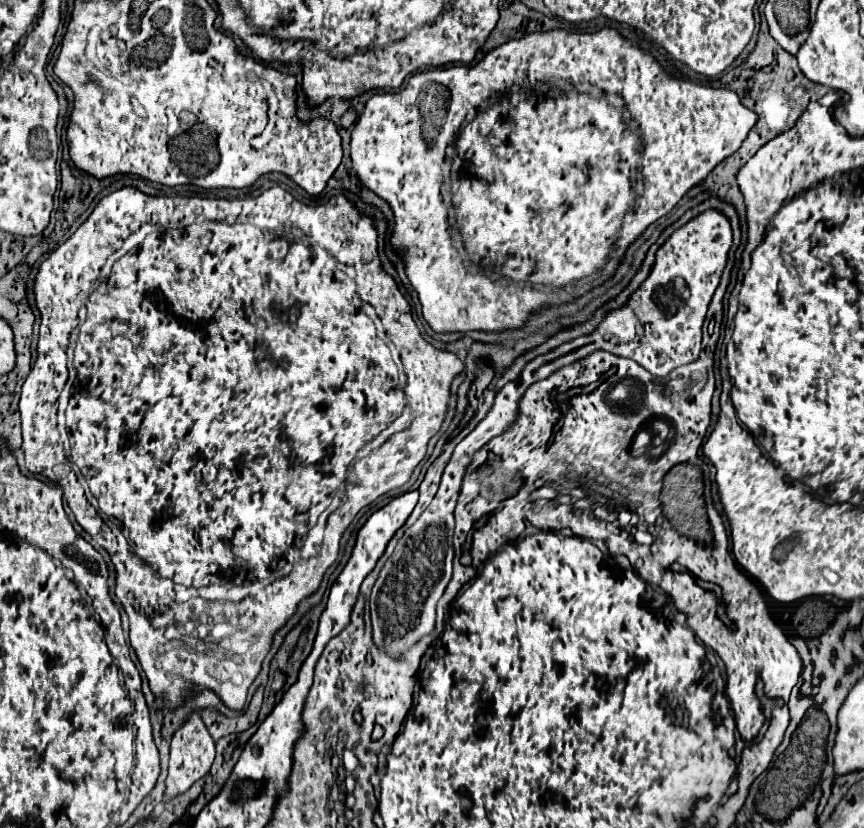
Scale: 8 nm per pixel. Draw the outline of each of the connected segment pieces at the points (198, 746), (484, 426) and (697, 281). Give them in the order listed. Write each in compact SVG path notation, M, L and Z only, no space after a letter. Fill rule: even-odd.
M192 714L190 720L174 734L172 744L170 744L170 768L168 768L168 778L166 778L164 800L186 792L196 780L200 780L202 776L208 774L212 762L214 762L214 740L208 734L202 718L198 714Z
M528 366L520 374L516 382L508 382L502 392L498 392L496 402L488 416L456 446L450 464L444 470L438 494L434 496L432 504L420 514L420 518L410 526L400 542L396 544L394 554L384 564L372 594L370 594L370 612L372 612L372 626L374 626L374 642L378 648L384 648L390 654L404 652L406 648L414 646L422 636L434 630L436 618L436 602L444 594L450 578L452 578L452 560L454 560L454 508L460 494L462 478L474 458L474 454L488 444L492 438L506 432L510 424L518 418L518 404L522 400L522 392L530 384L538 382L538 372L532 372Z
M708 210L690 220L686 226L674 232L672 238L658 250L656 264L648 280L640 286L636 294L632 294L630 302L622 310L606 316L602 326L592 334L594 344L582 346L572 352L576 360L582 360L596 350L606 350L620 358L630 358L654 376L662 378L668 376L674 368L694 362L698 358L702 322L706 319L710 298L726 266L732 232L726 216L718 210ZM678 278L688 288L688 294L682 294L684 300L674 300L674 282Z

